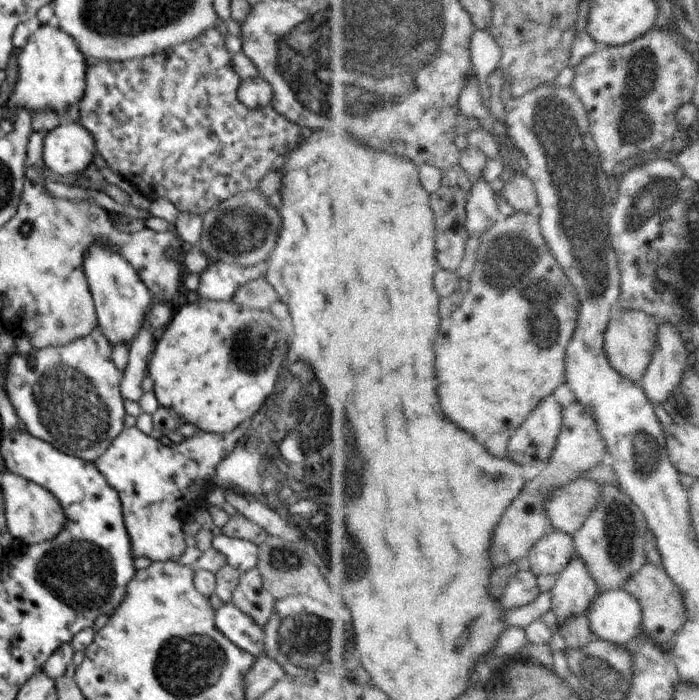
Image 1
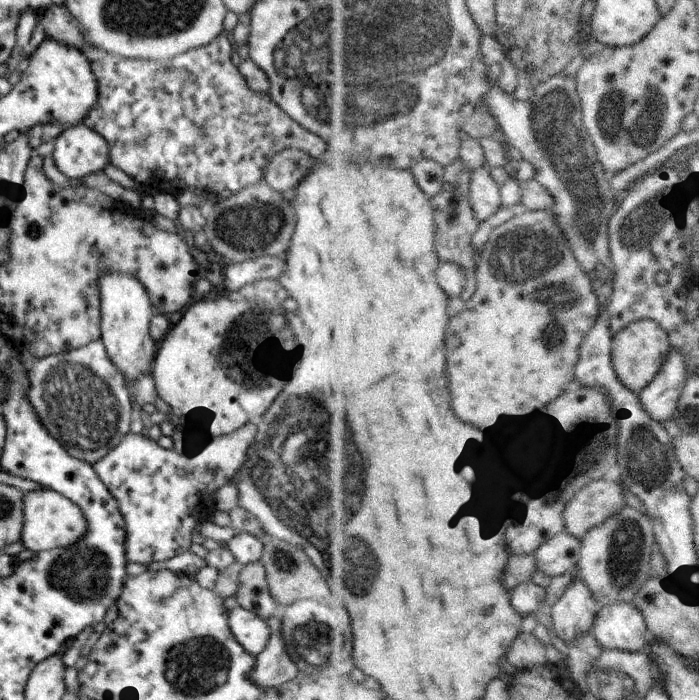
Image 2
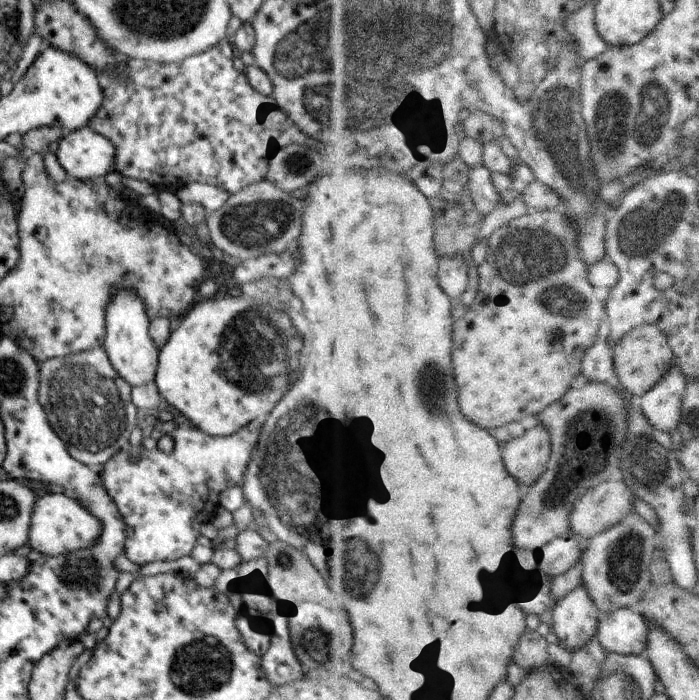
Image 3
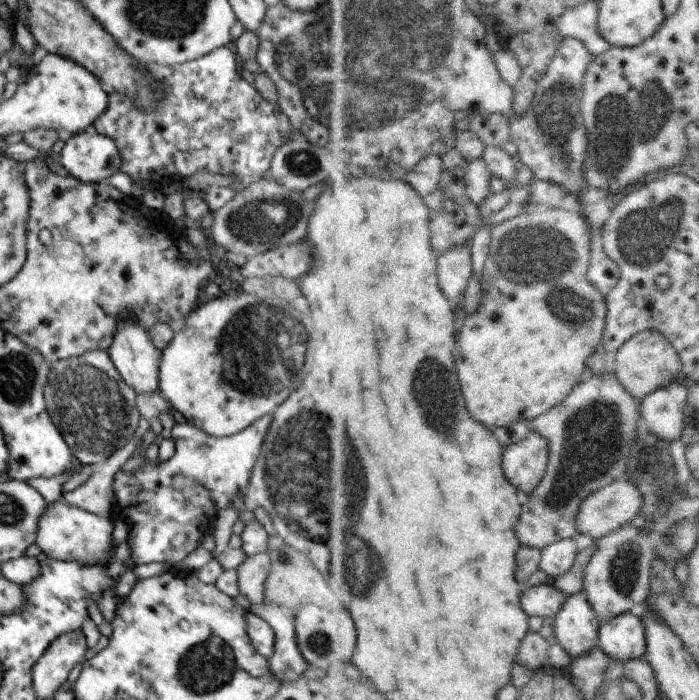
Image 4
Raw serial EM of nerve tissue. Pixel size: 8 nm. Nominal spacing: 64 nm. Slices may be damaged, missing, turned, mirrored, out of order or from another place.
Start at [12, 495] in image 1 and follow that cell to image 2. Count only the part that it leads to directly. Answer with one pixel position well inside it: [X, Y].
[52, 522]

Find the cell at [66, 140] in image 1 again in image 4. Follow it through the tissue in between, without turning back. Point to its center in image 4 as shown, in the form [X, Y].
[90, 157]

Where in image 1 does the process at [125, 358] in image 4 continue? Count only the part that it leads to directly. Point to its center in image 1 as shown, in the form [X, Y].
[122, 300]

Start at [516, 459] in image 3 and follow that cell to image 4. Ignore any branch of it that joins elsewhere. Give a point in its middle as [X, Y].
[527, 463]

